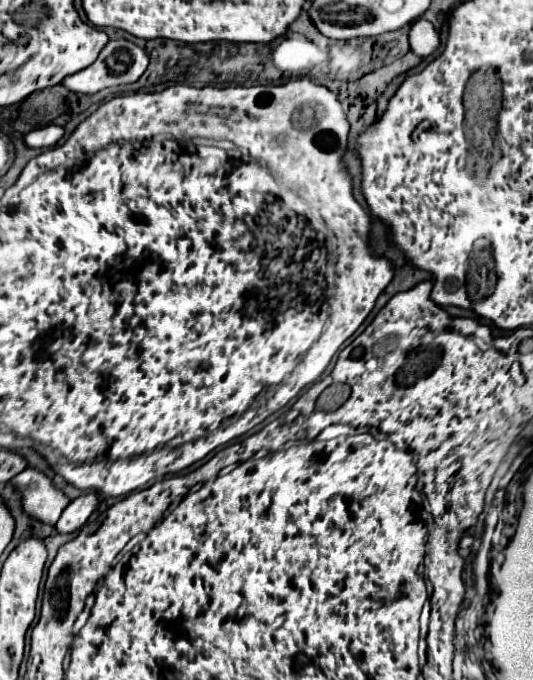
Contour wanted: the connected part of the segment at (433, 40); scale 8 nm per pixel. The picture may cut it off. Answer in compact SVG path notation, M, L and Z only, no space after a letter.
M418 19L414 21L412 29L410 29L410 49L418 55L418 57L430 57L432 53L436 53L436 49L440 47L440 37L434 29L434 25L426 19Z

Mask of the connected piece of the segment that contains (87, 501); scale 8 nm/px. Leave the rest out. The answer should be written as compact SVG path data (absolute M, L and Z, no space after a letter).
M86 493L86 495L80 495L78 499L70 501L70 505L64 509L62 517L56 523L56 531L58 533L74 533L74 531L78 531L88 521L88 517L94 511L96 503L98 503L96 493Z

